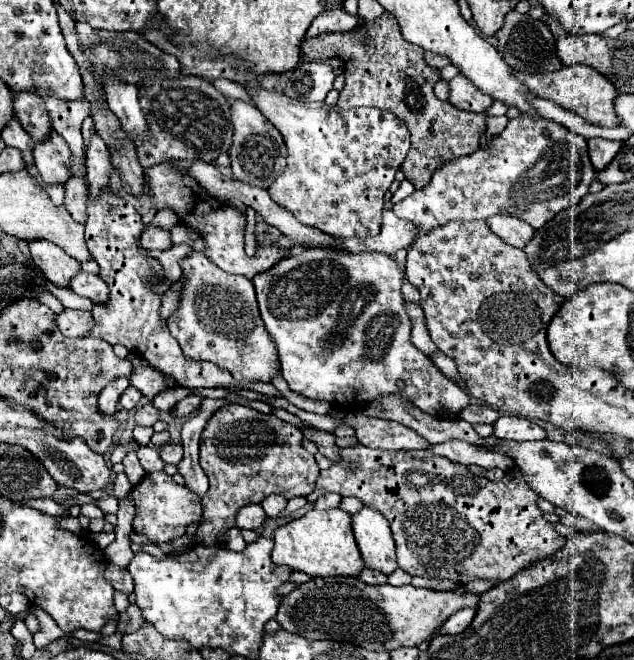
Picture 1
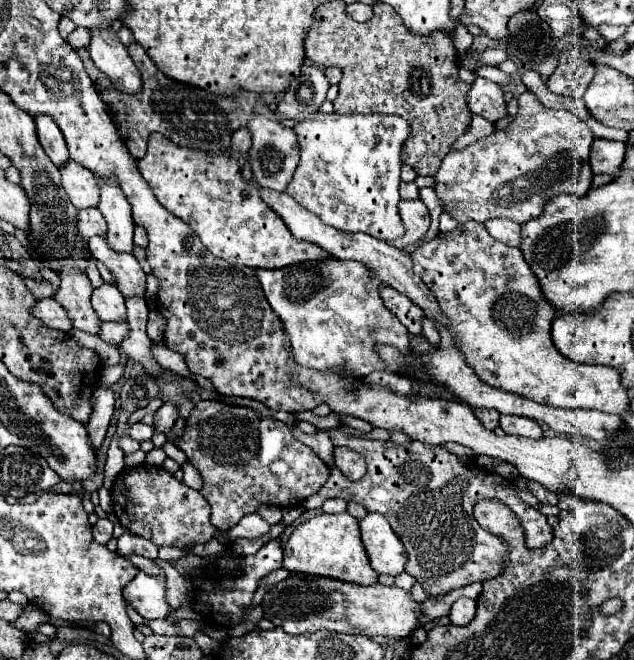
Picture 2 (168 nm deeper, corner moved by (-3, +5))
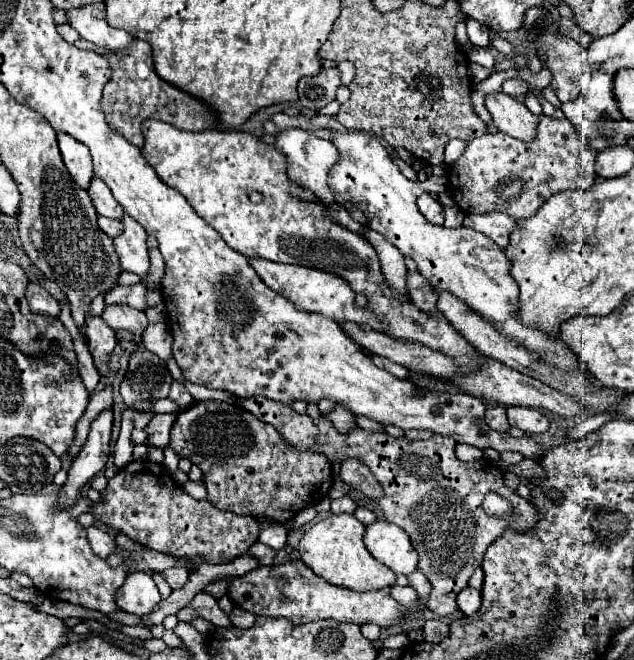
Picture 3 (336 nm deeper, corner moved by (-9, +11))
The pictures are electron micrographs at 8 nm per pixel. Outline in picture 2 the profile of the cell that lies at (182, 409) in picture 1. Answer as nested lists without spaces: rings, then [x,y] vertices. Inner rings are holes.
[[[163,403],[155,413],[155,429],[167,433],[177,417],[179,417],[179,407],[173,403]]]

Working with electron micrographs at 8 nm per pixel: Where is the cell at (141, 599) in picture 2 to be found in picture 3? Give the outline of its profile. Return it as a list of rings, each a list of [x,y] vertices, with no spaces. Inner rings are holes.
[[[131,573],[127,575],[123,587],[115,593],[115,603],[121,611],[131,615],[147,615],[161,601],[159,589],[153,583],[149,573]]]

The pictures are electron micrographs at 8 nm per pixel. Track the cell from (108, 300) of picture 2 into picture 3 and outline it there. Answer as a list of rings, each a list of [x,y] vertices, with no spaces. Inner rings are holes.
[[[111,305],[111,307],[105,307],[103,311],[103,321],[111,327],[111,329],[123,329],[123,331],[129,331],[133,335],[133,343],[141,343],[143,339],[143,331],[147,329],[149,321],[145,317],[143,311],[137,311],[137,309],[131,309],[131,307],[125,307],[125,305]]]

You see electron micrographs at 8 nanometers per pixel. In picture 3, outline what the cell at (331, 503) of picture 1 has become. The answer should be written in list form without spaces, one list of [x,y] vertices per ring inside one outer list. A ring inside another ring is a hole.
[[[341,497],[331,501],[331,513],[353,513],[357,509],[357,503],[351,497]]]

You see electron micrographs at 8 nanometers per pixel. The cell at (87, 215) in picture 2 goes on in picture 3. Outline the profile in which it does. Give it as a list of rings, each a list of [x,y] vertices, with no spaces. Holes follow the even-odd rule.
[[[99,217],[99,227],[111,235],[111,237],[119,237],[119,233],[123,233],[123,223],[115,221],[115,219],[107,219],[107,217]]]

